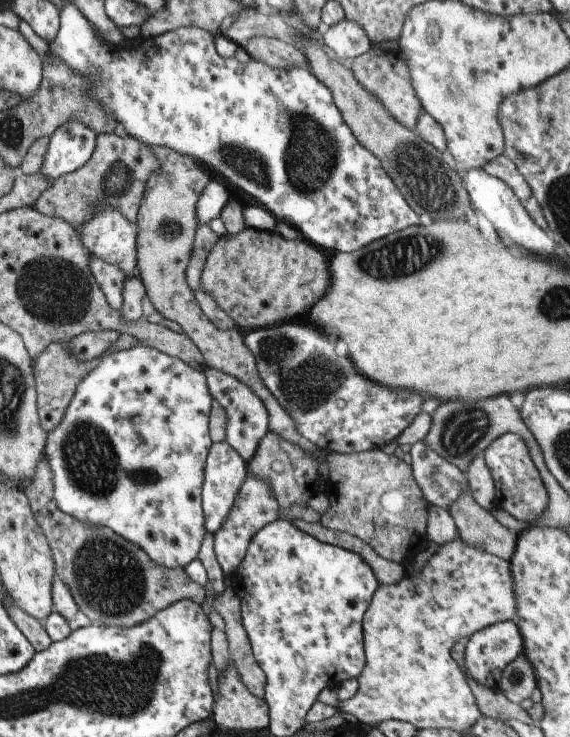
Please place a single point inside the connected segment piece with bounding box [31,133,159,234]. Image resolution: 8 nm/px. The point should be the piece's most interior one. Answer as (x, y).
(114, 177)

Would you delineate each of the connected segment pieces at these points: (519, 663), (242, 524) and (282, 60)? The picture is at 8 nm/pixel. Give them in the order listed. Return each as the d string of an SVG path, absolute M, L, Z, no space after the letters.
M520 653L500 672L496 690L504 694L504 698L512 703L521 702L536 688L536 678L531 665Z
M245 462L244 479L233 499L232 507L229 508L224 523L221 523L221 526L212 534L212 547L224 578L232 577L242 561L251 537L262 526L278 518L279 508L270 486L259 477L254 477Z
M251 37L244 42L243 49L256 61L276 69L291 69L293 65L307 68L306 58L291 43L271 37Z

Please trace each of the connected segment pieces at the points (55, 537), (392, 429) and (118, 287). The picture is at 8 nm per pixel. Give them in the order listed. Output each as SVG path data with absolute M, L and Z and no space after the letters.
M43 451L31 480L22 491L51 549L54 574L68 586L76 607L91 624L134 627L175 601L189 599L200 604L215 594L193 582L182 568L168 569L155 564L137 545L125 541L110 528L91 527L59 511L52 493L52 472Z
M291 320L251 330L243 336L243 340L254 356L259 378L265 388L293 419L296 431L325 456L329 453L351 454L379 449L395 440L409 426L413 417L422 412L423 396L410 390L390 388L365 380L361 374L357 374L347 356L337 356L333 352L331 338L308 321Z
M86 253L88 254L89 272L94 281L98 284L109 306L112 306L113 310L119 311L122 305L124 274L118 269L117 265L102 261L94 257L93 253Z

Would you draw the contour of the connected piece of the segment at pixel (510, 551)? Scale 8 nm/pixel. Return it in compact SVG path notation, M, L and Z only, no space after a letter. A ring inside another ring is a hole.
M461 491L447 510L466 545L483 549L504 561L514 556L517 533L497 523L488 510L475 502L470 491Z

